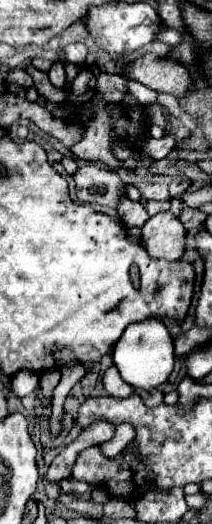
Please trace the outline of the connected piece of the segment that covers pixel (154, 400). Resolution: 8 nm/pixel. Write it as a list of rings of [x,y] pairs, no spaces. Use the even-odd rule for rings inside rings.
[[[135,389],[135,393],[145,401],[147,407],[157,407],[163,403],[163,393],[157,391],[157,389],[149,389],[149,391],[141,391],[141,389]]]

